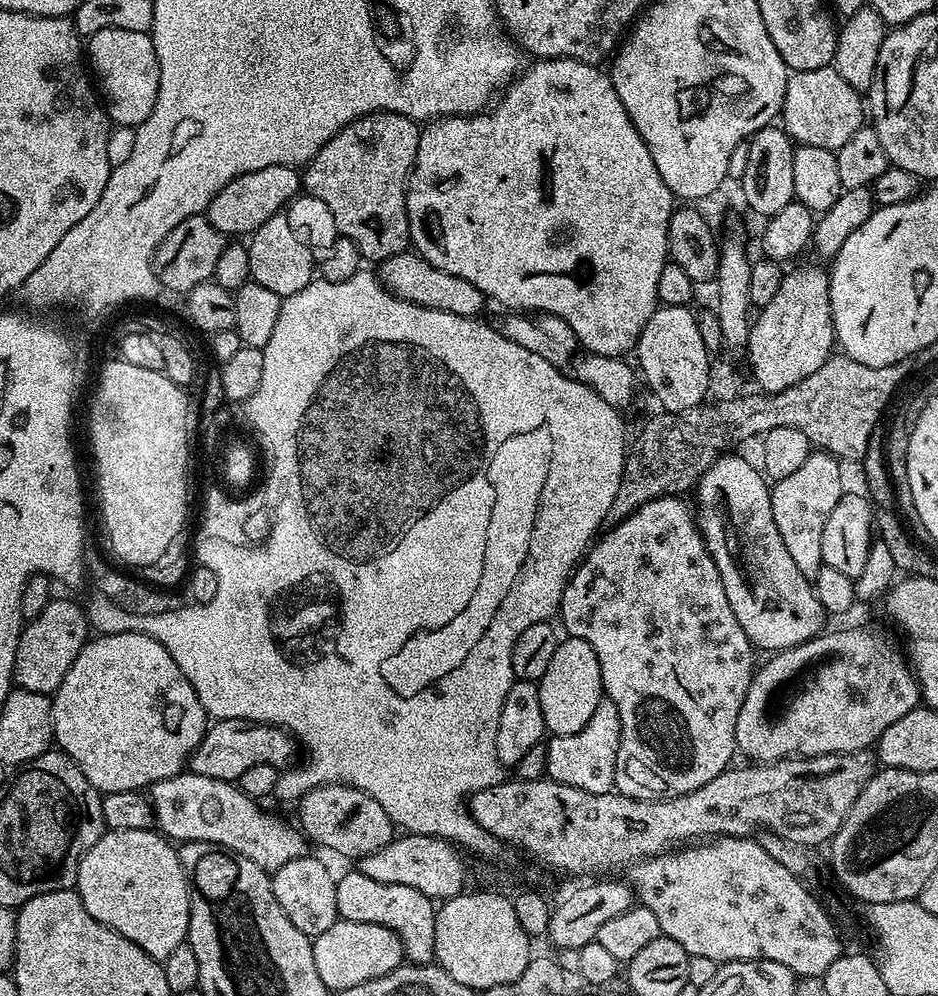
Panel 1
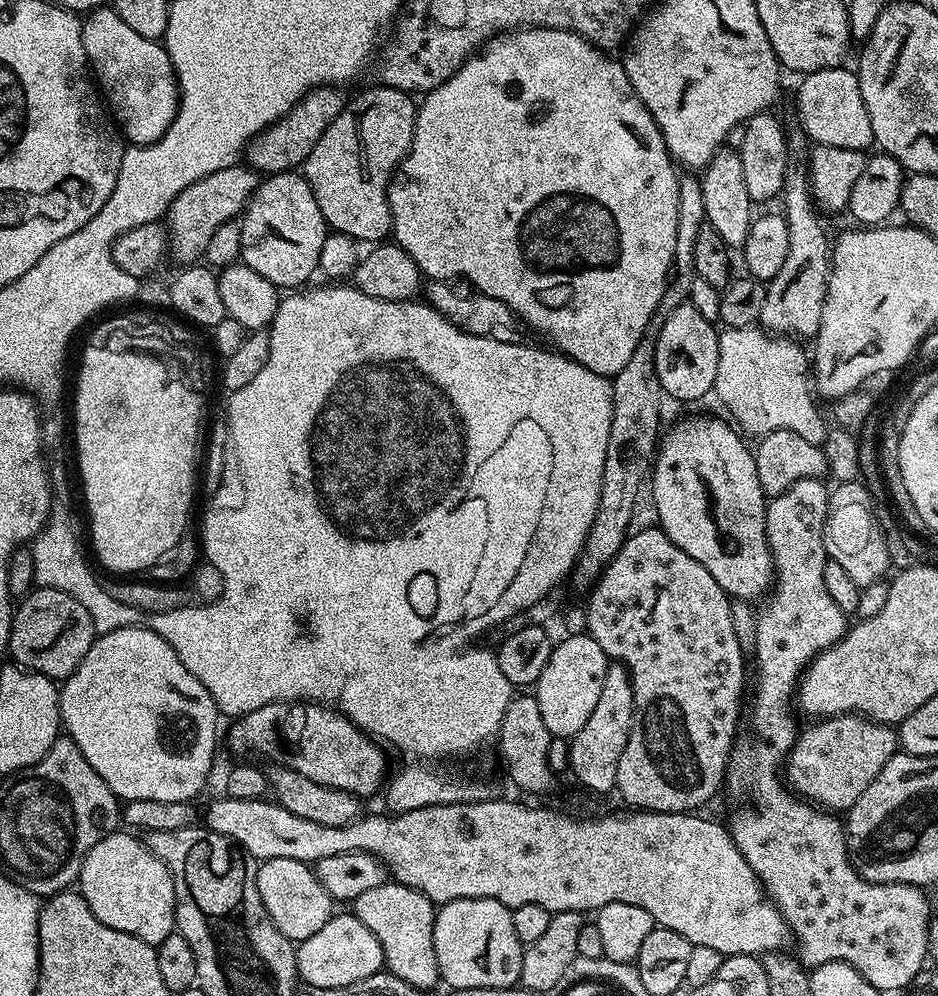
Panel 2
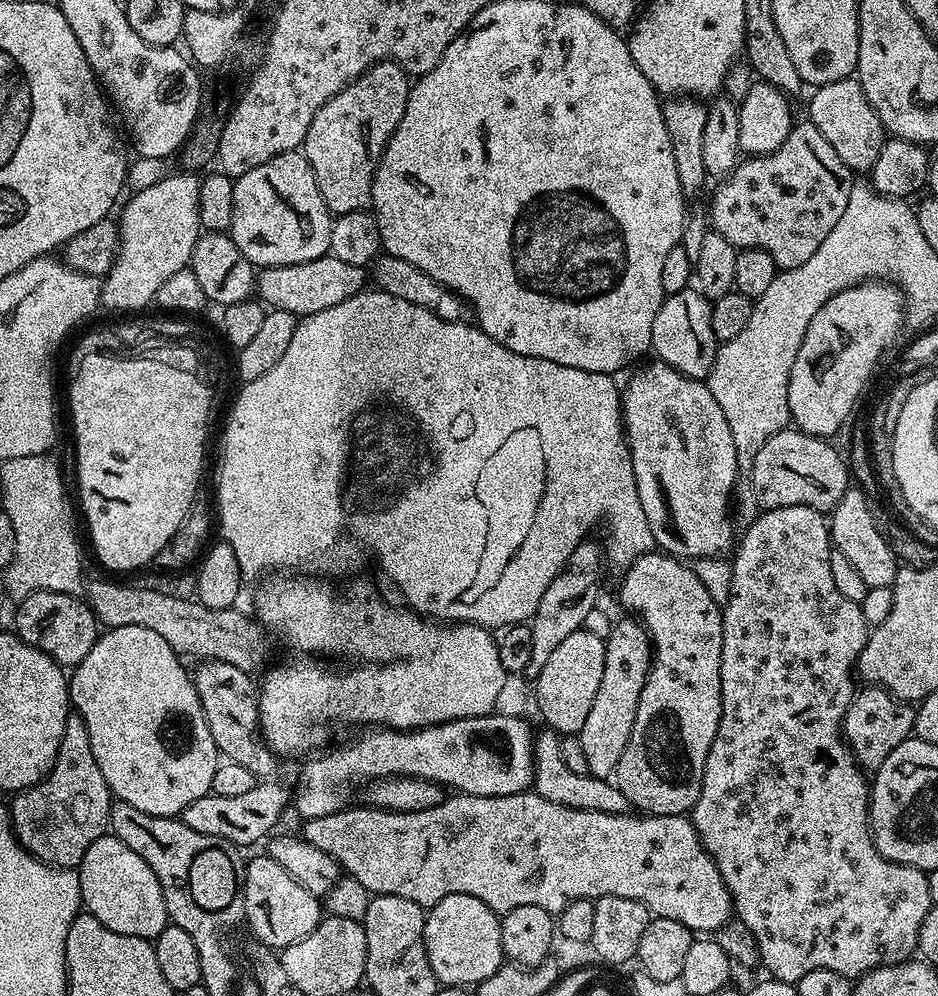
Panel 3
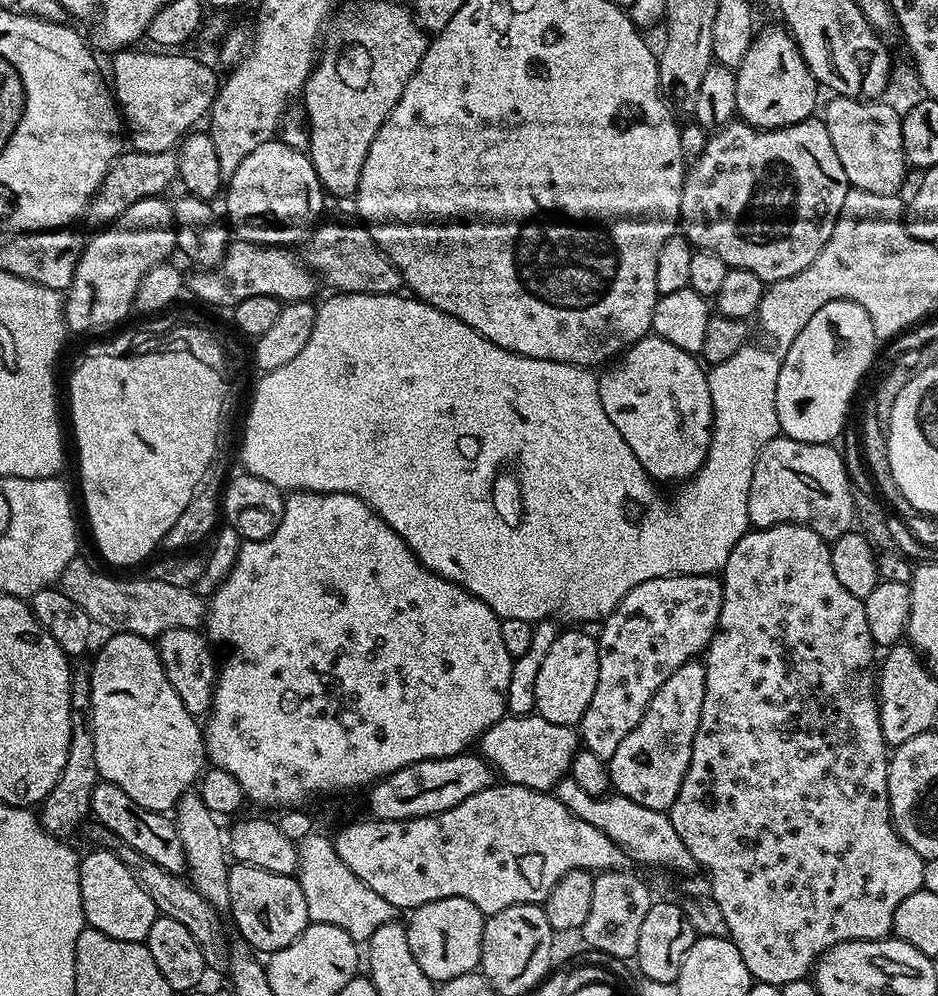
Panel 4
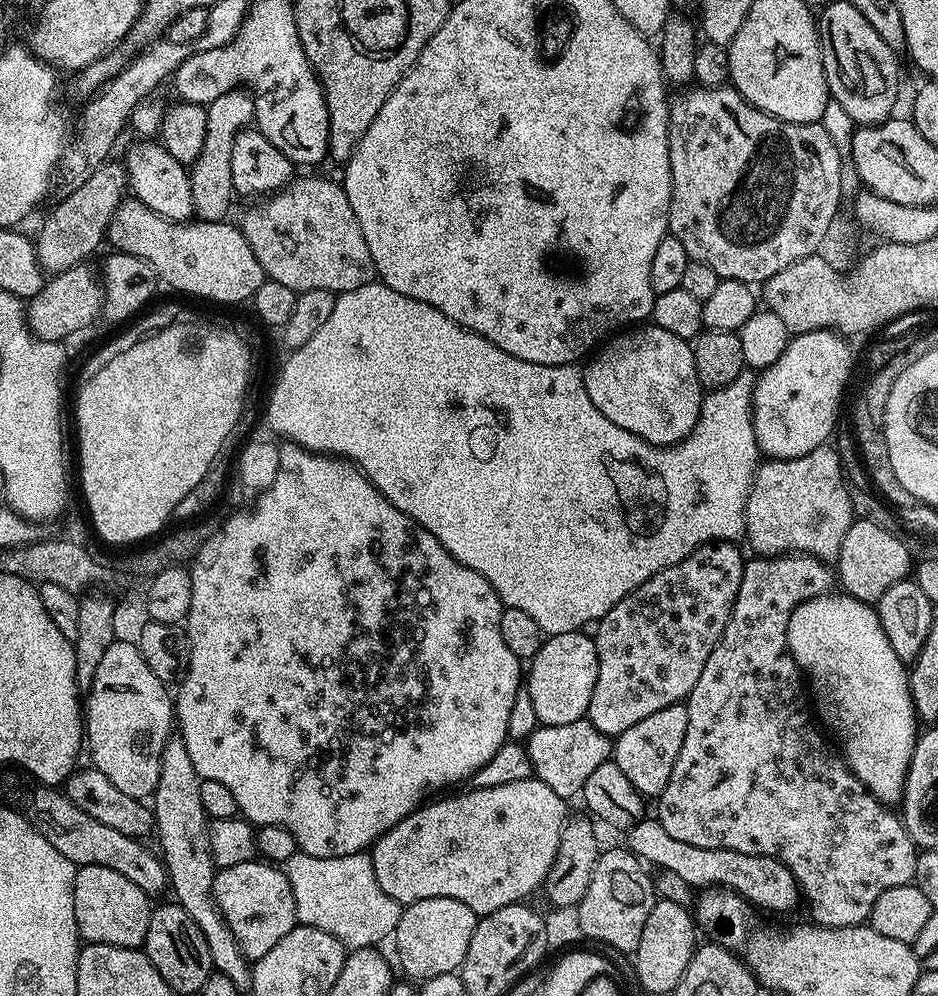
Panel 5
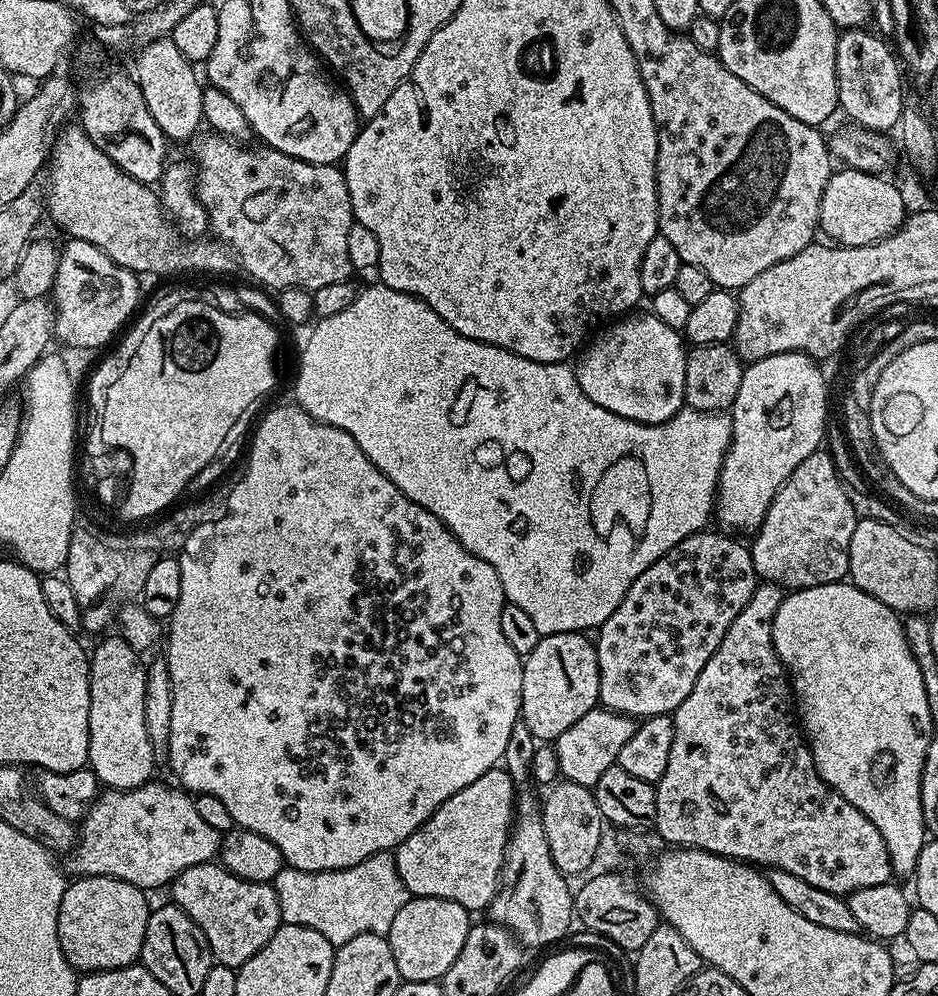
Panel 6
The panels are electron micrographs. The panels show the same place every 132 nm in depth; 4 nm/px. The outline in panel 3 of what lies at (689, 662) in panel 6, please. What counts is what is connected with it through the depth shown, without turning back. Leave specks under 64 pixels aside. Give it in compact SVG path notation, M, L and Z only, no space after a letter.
M624 618L628 620L620 620L612 628L612 633L607 633L604 649L606 650L606 666L602 670L602 682L598 686L598 694L594 694L594 703L590 706L590 715L587 716L586 722L582 726L582 730L579 732L580 741L582 742L582 750L586 754L586 766L588 767L589 773L591 775L602 778L603 780L615 777L616 767L618 762L622 758L622 750L626 750L626 742L630 742L630 730L634 730L634 714L638 714L638 698L642 698L642 686L646 686L646 678L648 677L648 672L652 668L652 641L648 639L648 632L644 629L644 625L640 623L639 620L635 618Z

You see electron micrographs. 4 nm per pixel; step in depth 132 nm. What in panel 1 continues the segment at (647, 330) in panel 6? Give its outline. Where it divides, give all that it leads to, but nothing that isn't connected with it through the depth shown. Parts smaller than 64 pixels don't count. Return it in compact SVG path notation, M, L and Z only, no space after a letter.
M736 454L719 456L710 466L710 470L706 470L700 476L700 481L694 489L698 527L714 566L718 566L722 586L726 590L726 598L730 598L730 610L734 610L738 626L746 630L746 638L751 642L753 649L765 648L765 653L775 654L821 635L826 628L826 613L818 602L816 591L812 589L811 579L804 576L802 570L798 570L798 566L794 566L790 553L782 543L782 534L778 534L778 526L774 526L769 481L757 465L755 468L750 461L732 455Z

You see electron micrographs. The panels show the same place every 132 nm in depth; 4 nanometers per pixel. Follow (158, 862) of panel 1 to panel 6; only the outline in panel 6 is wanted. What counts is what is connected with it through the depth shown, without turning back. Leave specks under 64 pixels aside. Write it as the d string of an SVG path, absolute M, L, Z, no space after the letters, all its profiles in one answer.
M82 876L73 879L65 887L62 906L58 910L58 942L66 962L70 962L70 966L80 974L105 972L137 963L142 942L146 938L146 922L150 911L150 903L144 896L147 896L145 889L113 876Z

